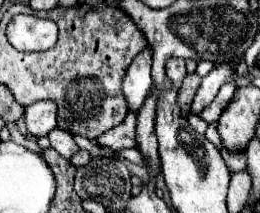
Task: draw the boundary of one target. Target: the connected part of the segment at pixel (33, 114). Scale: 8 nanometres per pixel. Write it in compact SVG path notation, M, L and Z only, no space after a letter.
M38 101L30 107L26 107L26 127L34 137L48 135L58 123L56 123L56 103Z

